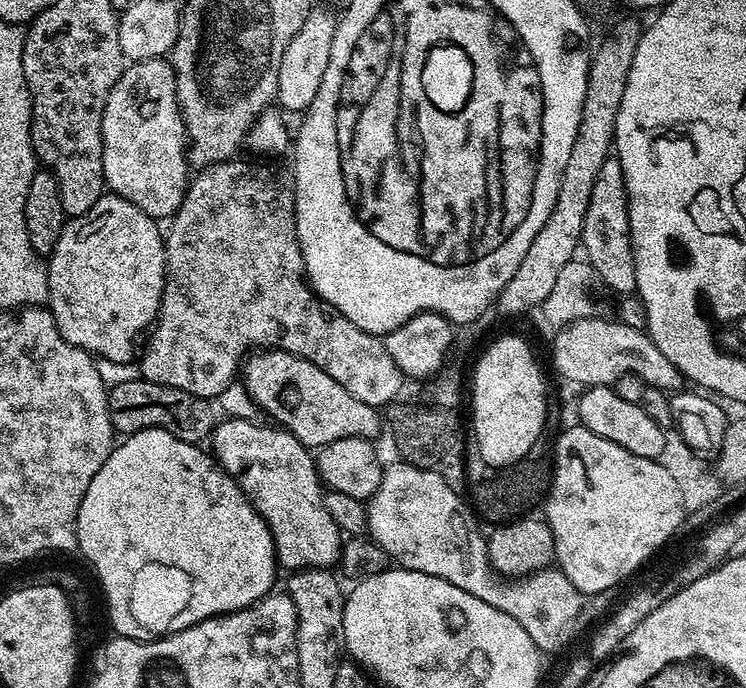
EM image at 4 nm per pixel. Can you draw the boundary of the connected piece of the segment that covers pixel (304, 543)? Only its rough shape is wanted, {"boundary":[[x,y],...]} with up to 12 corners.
{"boundary":[[221,419],[211,455],[289,573],[339,565],[313,453],[286,429]]}

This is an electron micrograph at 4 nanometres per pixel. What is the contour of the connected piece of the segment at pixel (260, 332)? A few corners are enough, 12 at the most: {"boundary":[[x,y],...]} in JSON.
{"boundary":[[201,167],[143,379],[215,401],[253,350],[391,405],[381,337],[306,279],[291,175]]}

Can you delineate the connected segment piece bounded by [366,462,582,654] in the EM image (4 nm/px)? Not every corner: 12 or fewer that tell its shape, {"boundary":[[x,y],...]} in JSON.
{"boundary":[[388,464],[367,535],[401,568],[510,614],[541,653],[582,594],[559,567],[509,578],[438,474]]}

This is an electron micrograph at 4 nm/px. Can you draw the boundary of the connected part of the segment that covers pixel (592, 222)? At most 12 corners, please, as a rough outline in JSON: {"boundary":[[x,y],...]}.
{"boundary":[[606,159],[580,244],[612,292],[636,292],[628,191]]}

